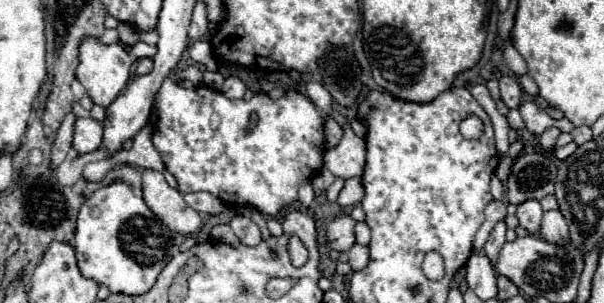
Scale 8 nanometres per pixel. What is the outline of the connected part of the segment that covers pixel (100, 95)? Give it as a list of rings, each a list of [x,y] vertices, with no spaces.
[[[84,39],[80,45],[82,45],[80,47],[80,65],[76,69],[76,77],[86,87],[90,99],[100,107],[108,107],[118,97],[118,93],[128,85],[130,67],[136,59],[142,57],[152,58],[157,53],[156,46],[148,45],[142,41],[135,44],[129,53],[124,51],[124,47],[120,43],[102,45],[96,39]]]

